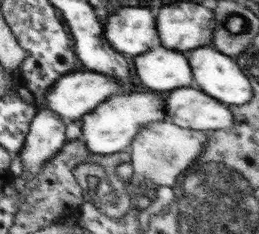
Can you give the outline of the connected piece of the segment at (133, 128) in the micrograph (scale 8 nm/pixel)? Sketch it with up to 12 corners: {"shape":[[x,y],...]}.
{"shape":[[158,93],[118,95],[84,118],[88,149],[131,149],[150,123],[166,121]]}

